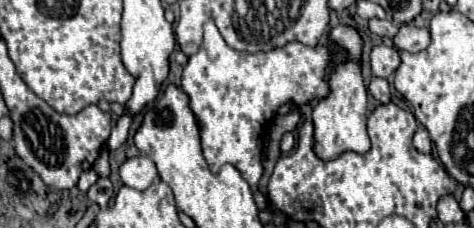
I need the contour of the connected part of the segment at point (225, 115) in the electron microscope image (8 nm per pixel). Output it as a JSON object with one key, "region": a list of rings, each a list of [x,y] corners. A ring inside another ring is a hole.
{"region":[[[212,20],[204,24],[204,42],[200,50],[188,58],[188,64],[184,66],[184,72],[182,72],[180,88],[190,96],[190,106],[202,126],[202,150],[204,150],[204,158],[210,170],[218,172],[220,166],[226,162],[236,166],[242,178],[250,184],[258,210],[266,210],[266,196],[258,190],[258,180],[262,176],[264,126],[274,118],[276,108],[288,100],[294,100],[298,106],[302,106],[310,102],[312,98],[324,98],[328,94],[326,74],[328,74],[330,60],[332,60],[332,54],[328,48],[308,48],[298,42],[284,46],[284,48],[270,50],[270,52],[262,52],[262,54],[236,52],[224,42],[224,38],[220,36]]]}

